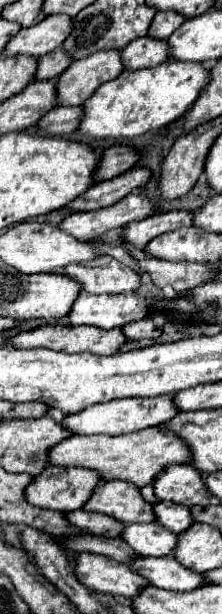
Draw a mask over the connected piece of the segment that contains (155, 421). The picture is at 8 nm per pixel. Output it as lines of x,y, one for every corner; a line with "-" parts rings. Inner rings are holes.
157,396
157,398
123,398
117,402
105,402
101,406
89,406
81,410
81,414
71,414
61,420
63,426
67,426
73,434
127,434
127,432
139,432
145,428
159,426
167,420
171,420
179,412
177,404
173,402
173,396
-
85,428
117,428
113,430
85,430

